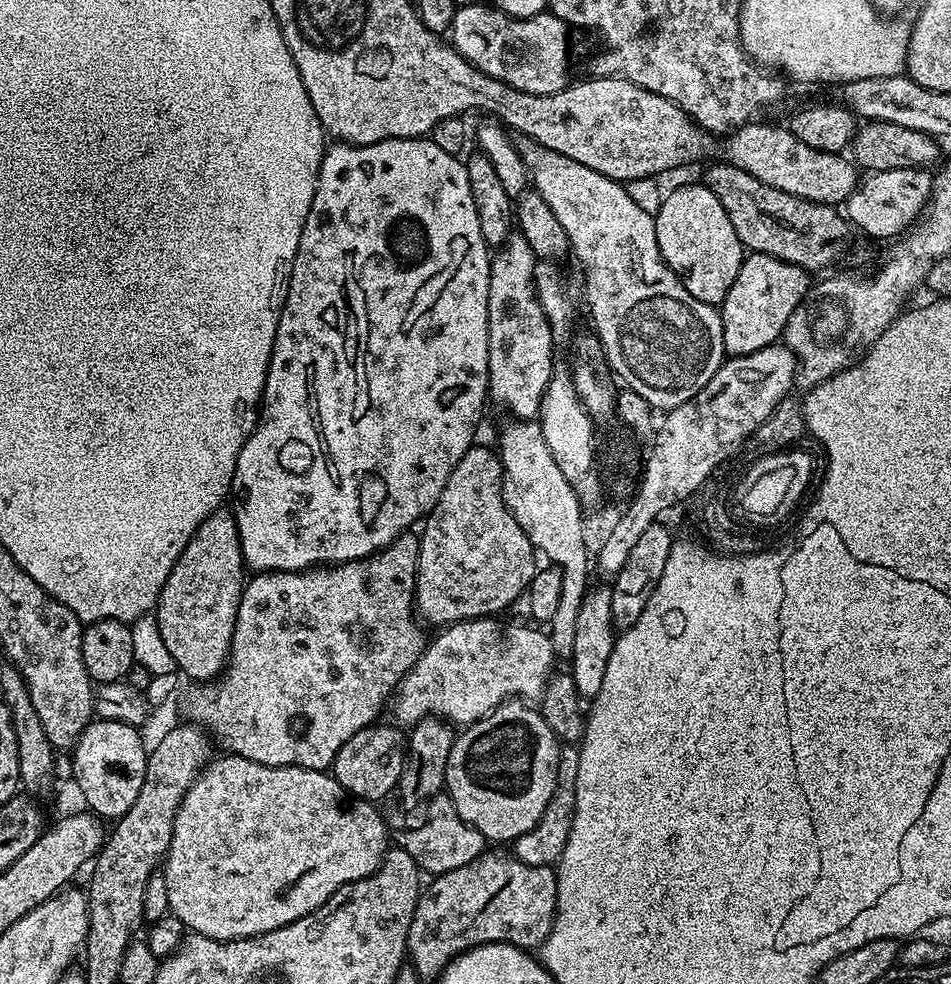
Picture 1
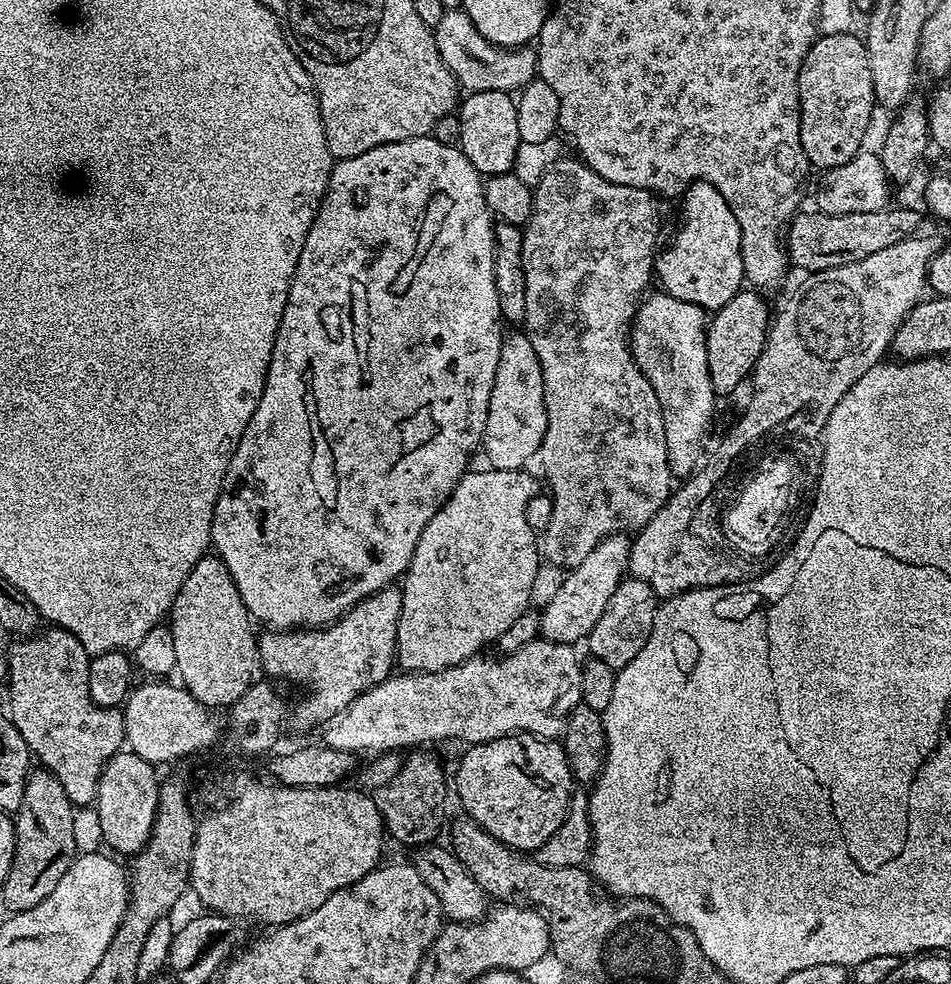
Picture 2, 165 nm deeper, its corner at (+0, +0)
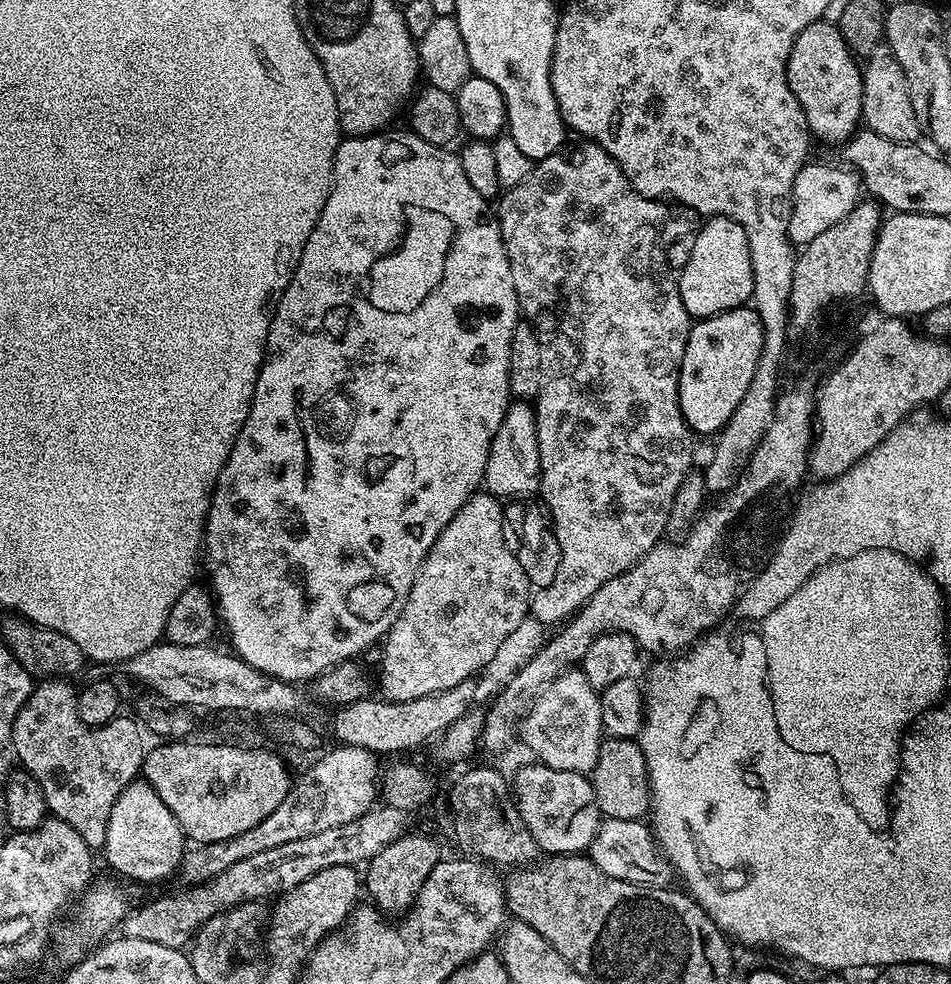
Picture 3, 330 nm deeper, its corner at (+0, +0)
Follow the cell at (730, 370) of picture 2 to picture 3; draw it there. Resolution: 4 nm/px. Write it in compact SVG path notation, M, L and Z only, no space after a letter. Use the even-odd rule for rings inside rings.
M741 306L732 308L728 312L720 312L716 316L700 318L693 323L688 332L686 350L682 354L680 363L680 381L678 394L680 395L680 409L684 421L688 423L693 433L711 437L724 427L724 423L738 410L738 402L746 395L750 386L750 378L754 378L754 369L758 367L758 358L762 354L764 331L762 322L758 318L755 307Z

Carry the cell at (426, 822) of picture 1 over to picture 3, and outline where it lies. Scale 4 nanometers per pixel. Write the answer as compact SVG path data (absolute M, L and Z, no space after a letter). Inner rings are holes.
M601 819L600 829L586 852L592 864L610 878L631 884L649 884L652 888L666 888L673 883L671 880L674 880L674 869L660 851L651 827L643 819Z

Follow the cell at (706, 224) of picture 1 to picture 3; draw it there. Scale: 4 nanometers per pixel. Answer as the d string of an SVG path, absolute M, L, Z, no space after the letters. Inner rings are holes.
M713 216L703 223L684 269L678 272L680 297L689 316L693 318L716 316L720 312L747 305L752 299L754 286L754 270L750 262L746 230L725 216Z

